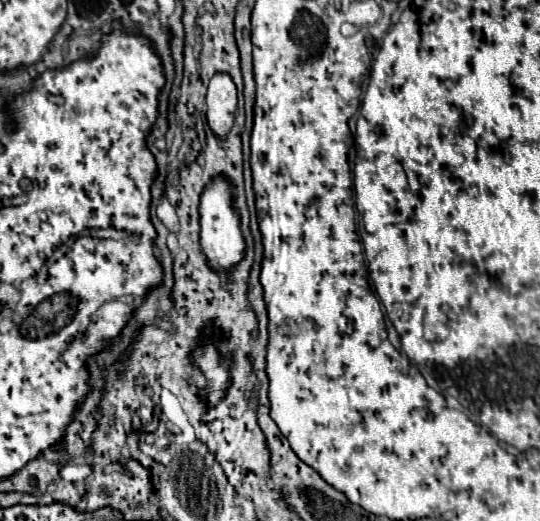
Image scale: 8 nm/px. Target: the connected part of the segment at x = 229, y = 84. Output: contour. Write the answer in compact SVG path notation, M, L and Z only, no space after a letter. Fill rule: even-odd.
M217 72L207 90L207 122L217 136L225 136L233 122L237 110L237 88L229 74Z

